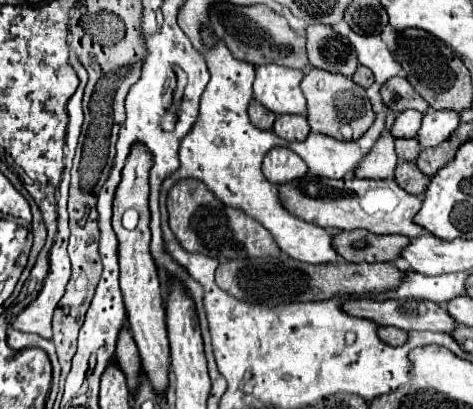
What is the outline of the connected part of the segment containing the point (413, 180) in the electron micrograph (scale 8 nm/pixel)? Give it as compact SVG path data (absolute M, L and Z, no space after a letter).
M399 162L395 168L395 182L401 184L409 194L421 196L427 190L427 182L431 182L431 178L423 174L415 162Z

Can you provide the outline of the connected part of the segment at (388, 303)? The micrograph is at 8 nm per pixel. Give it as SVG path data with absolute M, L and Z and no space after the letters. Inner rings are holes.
M347 300L343 308L355 316L375 320L379 326L395 326L403 330L431 330L449 332L457 326L451 314L429 300Z

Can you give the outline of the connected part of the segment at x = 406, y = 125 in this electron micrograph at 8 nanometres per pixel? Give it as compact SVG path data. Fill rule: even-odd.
M407 110L407 112L401 112L391 128L391 134L395 138L415 138L417 132L419 132L419 124L421 124L421 118L423 114L421 112L415 112L415 110Z

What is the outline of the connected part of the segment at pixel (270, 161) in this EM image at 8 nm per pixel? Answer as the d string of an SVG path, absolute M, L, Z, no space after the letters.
M273 148L263 160L263 174L271 184L287 184L307 176L309 168L301 156L289 148Z

